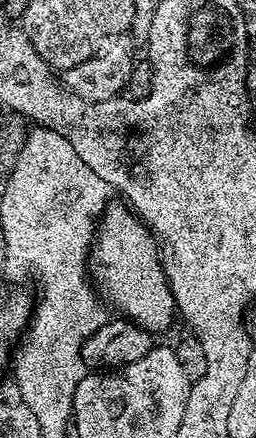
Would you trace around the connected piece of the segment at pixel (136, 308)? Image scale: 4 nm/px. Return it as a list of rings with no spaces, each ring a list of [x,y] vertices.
[[[108,202],[107,208],[104,209],[97,224],[95,242],[89,256],[89,271],[100,296],[112,308],[115,306],[119,310],[116,312],[122,318],[131,320],[138,327],[145,328],[146,331],[158,333],[158,331],[165,330],[174,319],[177,319],[175,298],[171,292],[170,284],[167,283],[167,274],[163,271],[161,248],[155,236],[152,235],[150,227],[133,213],[126,202],[118,202]]]

